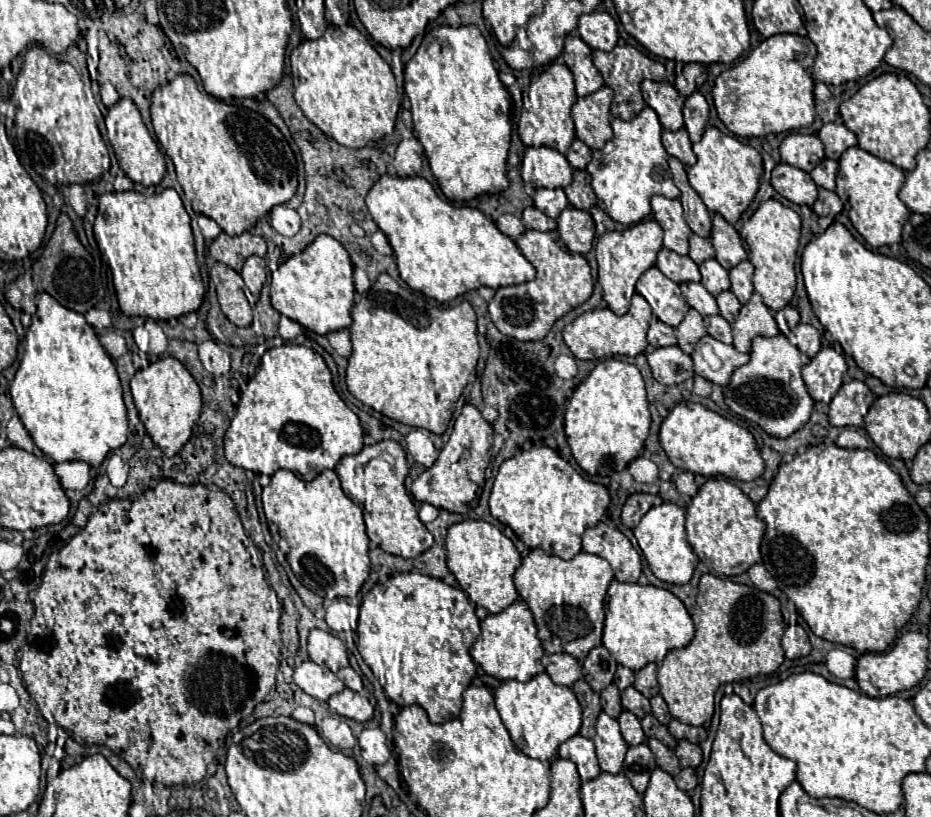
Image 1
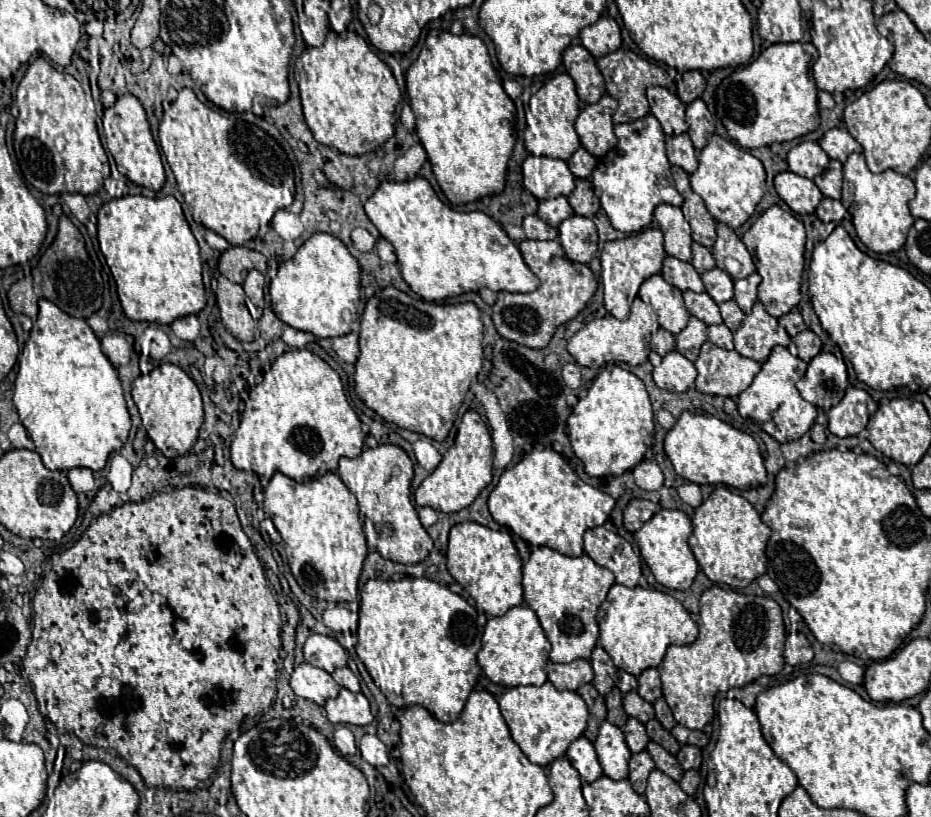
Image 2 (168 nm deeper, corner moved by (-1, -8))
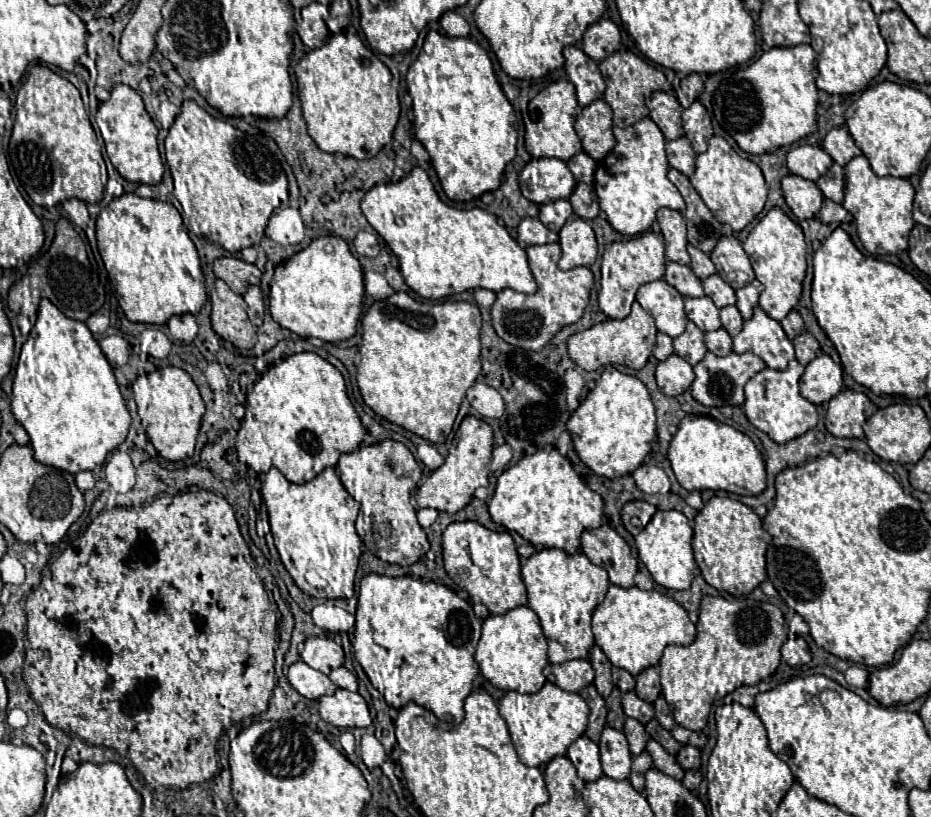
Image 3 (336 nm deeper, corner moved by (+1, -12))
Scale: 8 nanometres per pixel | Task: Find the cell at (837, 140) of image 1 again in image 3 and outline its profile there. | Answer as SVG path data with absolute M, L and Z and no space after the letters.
M832 128L822 142L822 150L828 152L832 160L838 162L840 166L846 166L854 156L862 154L862 150L854 144L846 128Z

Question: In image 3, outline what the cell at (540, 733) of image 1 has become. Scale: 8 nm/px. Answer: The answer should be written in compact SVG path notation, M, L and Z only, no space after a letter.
M552 682L536 694L506 692L500 700L500 716L506 720L518 758L526 766L544 766L556 756L564 756L568 746L580 738L588 724L588 704L576 692L566 692Z

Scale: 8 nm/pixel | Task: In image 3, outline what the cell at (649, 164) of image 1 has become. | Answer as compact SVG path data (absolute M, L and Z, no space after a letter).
M642 118L640 122L628 128L614 128L616 146L614 150L598 164L594 190L598 194L600 210L606 214L614 230L624 236L636 236L646 230L656 220L660 208L672 208L684 212L686 204L678 188L666 178L668 160L666 160L666 140L660 128L650 120Z

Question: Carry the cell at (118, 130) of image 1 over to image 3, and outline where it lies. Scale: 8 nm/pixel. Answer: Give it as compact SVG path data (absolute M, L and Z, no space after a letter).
M126 84L114 86L110 90L110 98L98 106L96 124L100 126L102 138L106 142L110 162L126 180L140 184L158 184L162 180L164 164L158 152L158 128L154 126L136 90L128 88Z

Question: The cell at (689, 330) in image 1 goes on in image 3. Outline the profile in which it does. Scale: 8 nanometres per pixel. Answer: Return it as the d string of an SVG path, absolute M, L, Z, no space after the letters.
M688 322L684 334L674 338L674 352L684 358L688 364L698 364L704 354L706 354L706 344L704 344L704 332L694 324Z

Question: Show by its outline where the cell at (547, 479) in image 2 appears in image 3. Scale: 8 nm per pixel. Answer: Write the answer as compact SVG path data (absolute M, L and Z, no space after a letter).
M556 448L536 450L524 456L498 476L496 492L488 504L490 516L506 530L516 530L534 546L560 548L568 554L580 550L580 534L584 528L602 524L604 500L592 492Z

